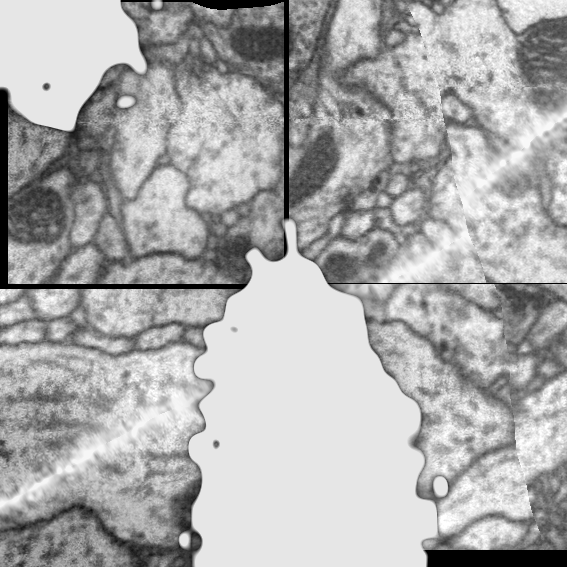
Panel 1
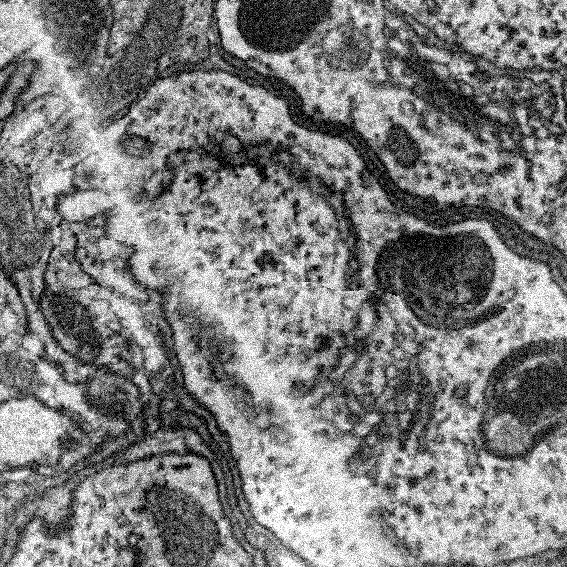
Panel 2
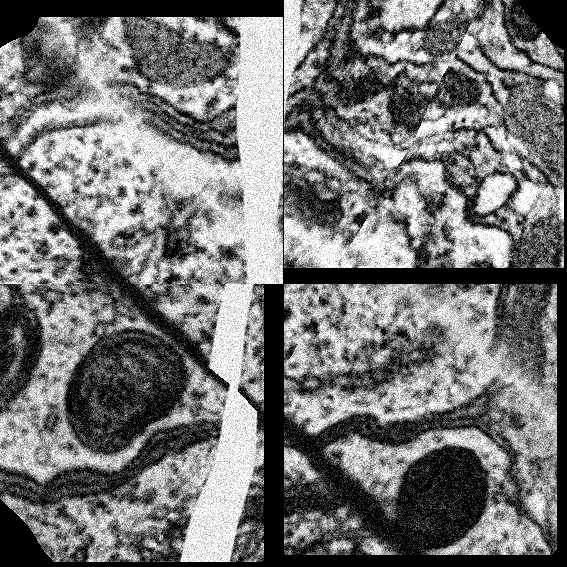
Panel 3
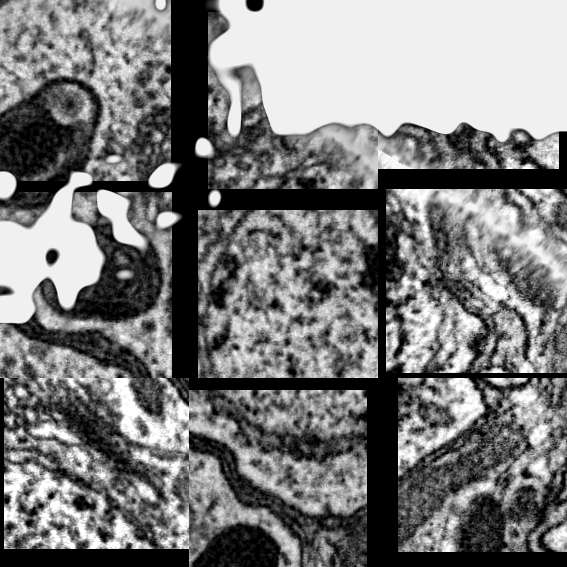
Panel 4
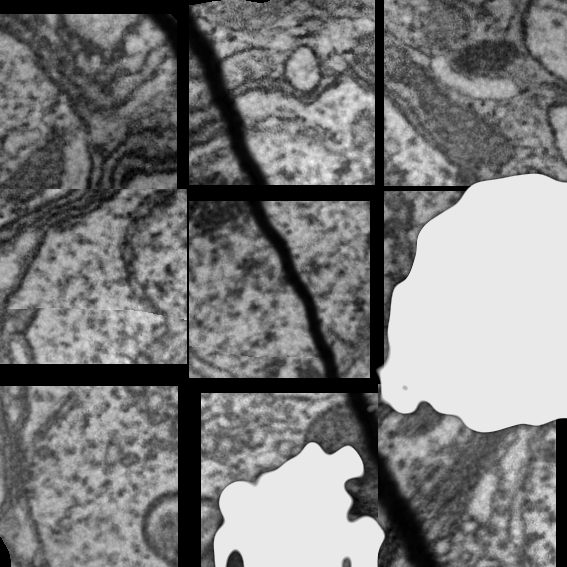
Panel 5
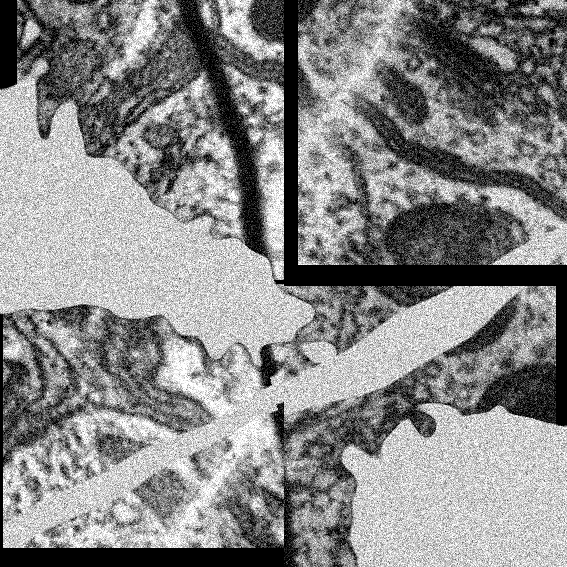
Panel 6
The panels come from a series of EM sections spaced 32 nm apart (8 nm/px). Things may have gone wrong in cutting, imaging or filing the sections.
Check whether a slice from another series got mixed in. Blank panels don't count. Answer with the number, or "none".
1

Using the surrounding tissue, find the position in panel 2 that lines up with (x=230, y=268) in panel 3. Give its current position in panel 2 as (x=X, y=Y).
(x=273, y=343)

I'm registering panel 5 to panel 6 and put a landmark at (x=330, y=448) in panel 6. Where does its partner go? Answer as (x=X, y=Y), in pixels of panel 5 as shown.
(x=163, y=347)

